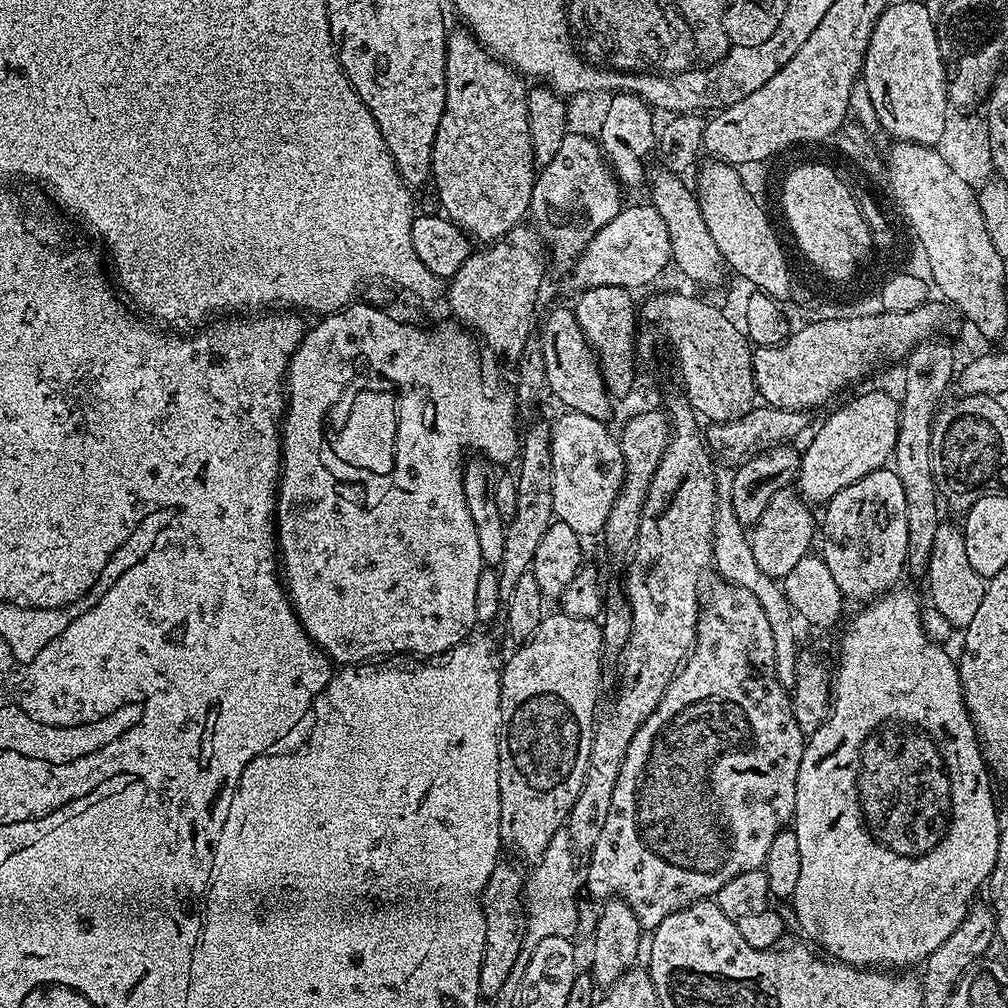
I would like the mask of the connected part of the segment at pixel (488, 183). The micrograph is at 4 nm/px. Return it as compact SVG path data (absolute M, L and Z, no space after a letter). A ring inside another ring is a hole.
M448 32L448 45L446 46L446 106L442 114L442 122L438 122L438 134L434 138L432 147L432 175L431 183L436 183L436 196L440 199L443 215L453 220L456 225L467 232L473 241L491 242L500 240L513 226L521 223L529 215L532 207L532 191L536 181L538 165L532 153L530 142L530 122L528 121L528 88L525 81L513 69L509 68L502 60L496 59L471 32Z

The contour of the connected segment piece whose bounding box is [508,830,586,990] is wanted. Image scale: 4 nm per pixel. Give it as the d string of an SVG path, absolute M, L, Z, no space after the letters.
M564 830L556 832L550 838L543 856L533 867L537 868L527 877L524 899L528 914L528 933L524 935L524 949L518 954L518 962L514 962L514 970L510 970L509 989L519 988L522 978L526 974L526 966L530 966L534 946L538 946L538 942L542 942L542 938L550 938L551 936L572 938L576 936L578 906L582 889L586 884L581 869L580 872L576 869L576 856L578 857L578 852L574 847L571 835Z

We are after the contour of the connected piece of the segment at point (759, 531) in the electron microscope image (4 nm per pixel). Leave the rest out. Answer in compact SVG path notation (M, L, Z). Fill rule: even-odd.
M787 487L774 494L769 506L759 521L753 525L750 539L754 558L768 577L781 580L796 564L811 551L814 534L818 532L818 522L814 520L813 509L793 488Z

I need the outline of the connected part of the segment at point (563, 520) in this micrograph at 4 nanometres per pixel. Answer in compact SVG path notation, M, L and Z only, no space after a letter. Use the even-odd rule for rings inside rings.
M564 412L554 423L552 429L552 466L554 468L554 510L553 515L561 524L567 525L582 538L601 533L605 520L609 517L612 504L619 494L622 478L625 474L625 464L622 462L622 452L617 437L606 428L607 423L589 415L577 412Z

